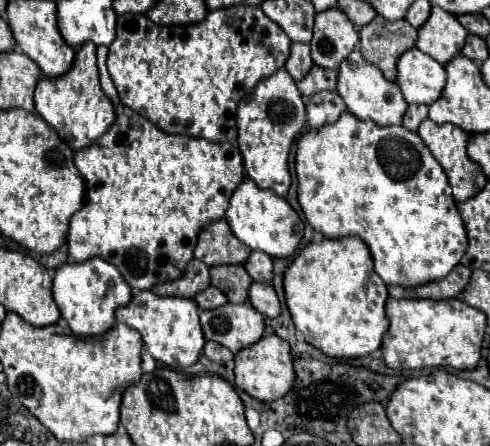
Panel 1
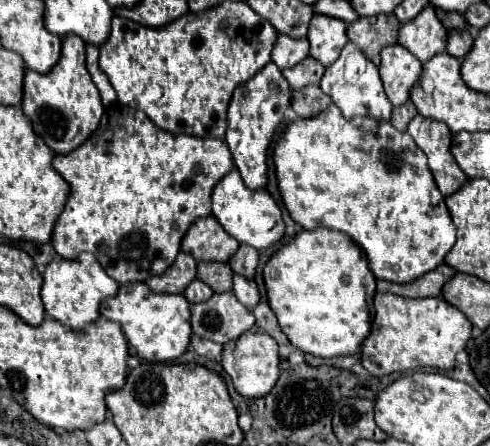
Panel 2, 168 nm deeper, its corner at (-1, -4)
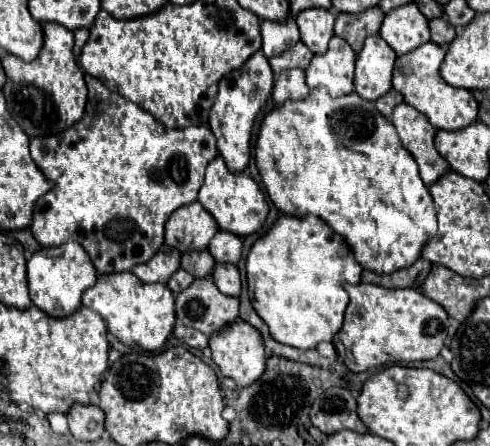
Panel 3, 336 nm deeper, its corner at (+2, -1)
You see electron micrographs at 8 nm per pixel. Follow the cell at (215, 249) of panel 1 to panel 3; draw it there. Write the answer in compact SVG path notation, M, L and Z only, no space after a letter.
M192 202L168 218L164 226L164 242L180 252L204 250L216 232L218 226L210 214L198 202Z

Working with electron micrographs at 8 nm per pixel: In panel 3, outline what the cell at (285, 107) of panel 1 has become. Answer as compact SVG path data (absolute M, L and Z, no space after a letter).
M262 50L252 54L252 58L248 58L238 70L232 70L218 82L218 94L214 98L214 104L212 104L212 110L208 116L208 124L210 124L212 134L216 136L218 152L224 158L228 170L232 170L232 172L244 172L248 166L252 126L254 126L258 112L270 98L272 86L274 86L272 68L268 64L268 58L264 58Z

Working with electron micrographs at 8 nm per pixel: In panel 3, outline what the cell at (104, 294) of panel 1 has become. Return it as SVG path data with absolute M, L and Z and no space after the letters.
M70 240L64 242L64 246L50 246L34 252L32 258L26 262L26 278L32 304L54 318L64 318L80 308L82 292L96 284L98 274L84 248L78 242Z

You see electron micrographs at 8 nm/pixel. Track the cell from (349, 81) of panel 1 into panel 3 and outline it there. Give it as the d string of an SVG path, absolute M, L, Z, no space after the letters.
M332 36L328 50L324 54L314 54L312 62L308 64L306 84L310 88L324 86L332 96L354 92L354 58L356 54L350 50L350 46L342 38Z

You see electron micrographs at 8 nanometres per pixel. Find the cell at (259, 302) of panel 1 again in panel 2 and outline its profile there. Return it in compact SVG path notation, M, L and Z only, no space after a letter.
M235 275L235 287L233 287L233 293L235 297L247 307L247 309L255 309L261 301L261 293L259 293L259 287L253 279L247 279L247 277L239 277Z

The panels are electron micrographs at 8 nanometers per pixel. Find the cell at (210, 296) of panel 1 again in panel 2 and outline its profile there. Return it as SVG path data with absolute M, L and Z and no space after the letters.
M195 279L195 281L185 289L185 293L183 293L183 295L185 295L185 297L187 297L187 301L193 305L193 303L197 303L197 301L207 301L207 299L211 299L213 289L211 289L207 283L203 283L203 281Z

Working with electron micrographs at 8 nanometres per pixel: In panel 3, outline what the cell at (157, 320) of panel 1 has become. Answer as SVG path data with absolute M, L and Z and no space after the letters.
M116 272L116 274L98 274L98 280L92 288L82 294L82 306L96 310L104 322L108 332L112 332L122 344L130 348L140 348L144 352L156 352L164 346L168 336L172 334L176 316L174 316L174 294L168 290L166 284L144 284L132 272Z

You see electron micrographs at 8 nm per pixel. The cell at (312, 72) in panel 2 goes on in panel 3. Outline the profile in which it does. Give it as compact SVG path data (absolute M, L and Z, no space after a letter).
M296 42L296 46L292 46L292 50L284 50L284 54L280 54L278 58L272 58L270 66L272 66L274 74L280 74L282 70L290 70L290 68L306 70L312 56L314 54L302 42Z

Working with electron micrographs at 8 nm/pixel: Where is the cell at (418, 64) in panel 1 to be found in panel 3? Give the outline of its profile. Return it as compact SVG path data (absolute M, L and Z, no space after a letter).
M368 36L364 40L364 48L356 54L356 70L354 70L354 90L366 100L378 100L392 88L392 68L396 62L396 52L378 36Z

